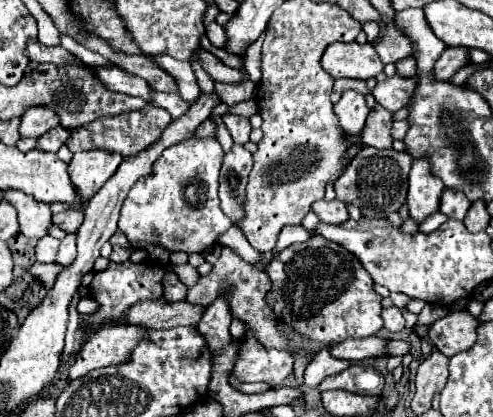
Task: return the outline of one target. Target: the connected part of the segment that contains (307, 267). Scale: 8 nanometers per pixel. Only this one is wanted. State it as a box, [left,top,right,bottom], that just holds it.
[267,236,383,344]

